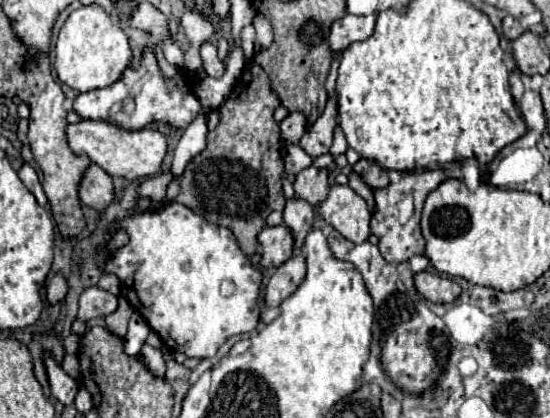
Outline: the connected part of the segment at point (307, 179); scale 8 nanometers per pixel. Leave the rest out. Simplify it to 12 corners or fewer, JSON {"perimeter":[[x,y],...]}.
{"perimeter":[[315,165],[297,173],[295,195],[311,205],[329,193],[327,169]]}

